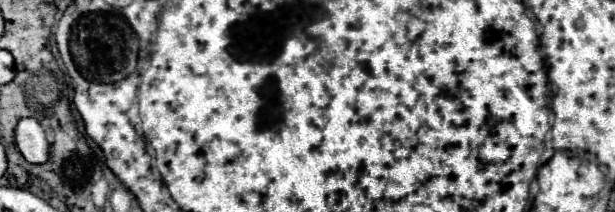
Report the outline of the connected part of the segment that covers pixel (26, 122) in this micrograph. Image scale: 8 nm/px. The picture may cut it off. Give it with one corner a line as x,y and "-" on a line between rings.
20,119
16,125
16,147
28,163
48,161
48,141
36,119

